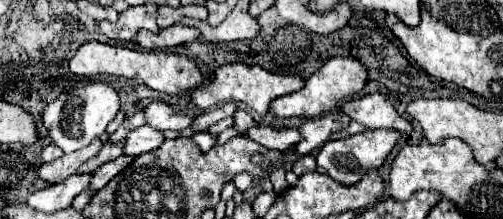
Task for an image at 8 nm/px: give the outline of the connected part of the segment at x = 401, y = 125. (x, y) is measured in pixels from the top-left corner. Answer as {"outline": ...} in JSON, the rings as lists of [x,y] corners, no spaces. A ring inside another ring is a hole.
{"outline":[[[381,92],[367,94],[361,98],[351,98],[343,104],[343,110],[351,120],[357,120],[367,128],[393,128],[403,134],[413,130],[411,122],[399,116],[391,100]]]}

